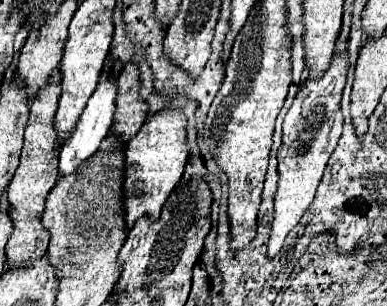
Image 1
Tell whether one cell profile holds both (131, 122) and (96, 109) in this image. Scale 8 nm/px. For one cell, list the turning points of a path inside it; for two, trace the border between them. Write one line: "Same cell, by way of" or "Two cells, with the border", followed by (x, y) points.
Two cells, with the border (111, 130), (111, 127), (114, 123), (114, 114), (116, 111), (116, 98), (118, 97), (119, 92), (119, 71)

